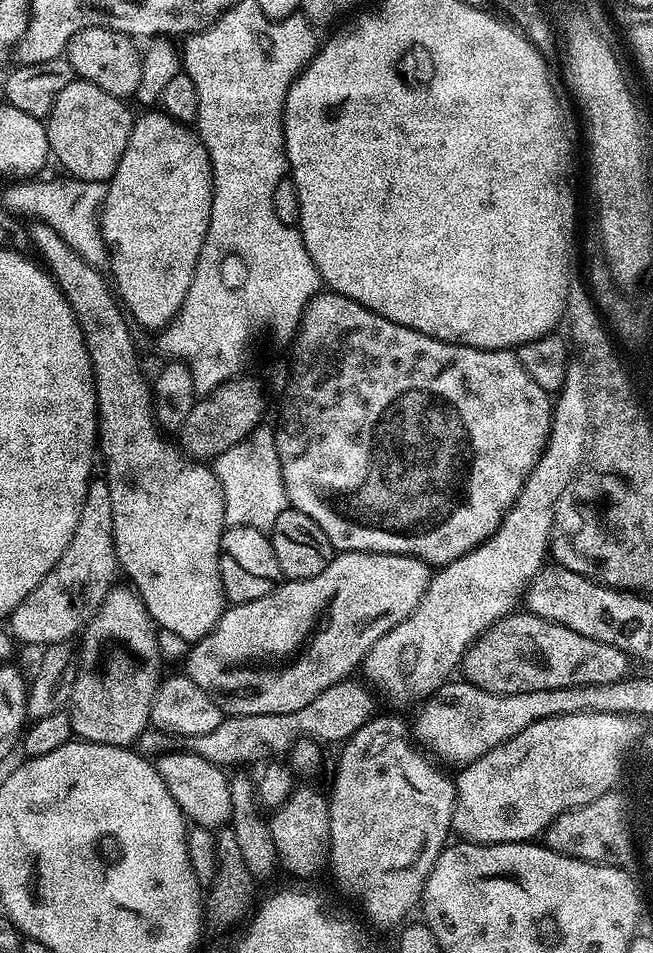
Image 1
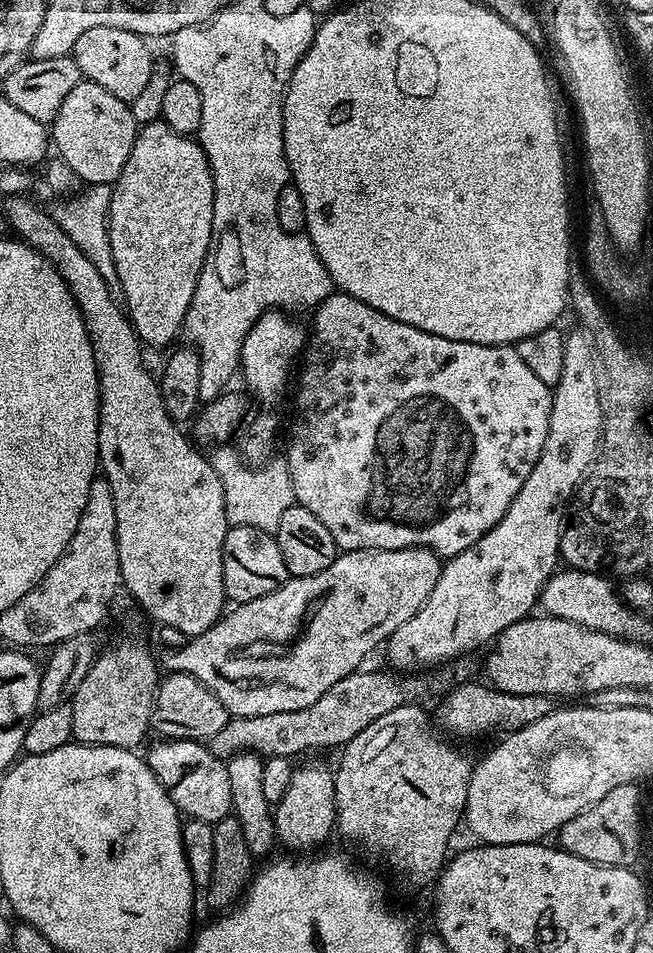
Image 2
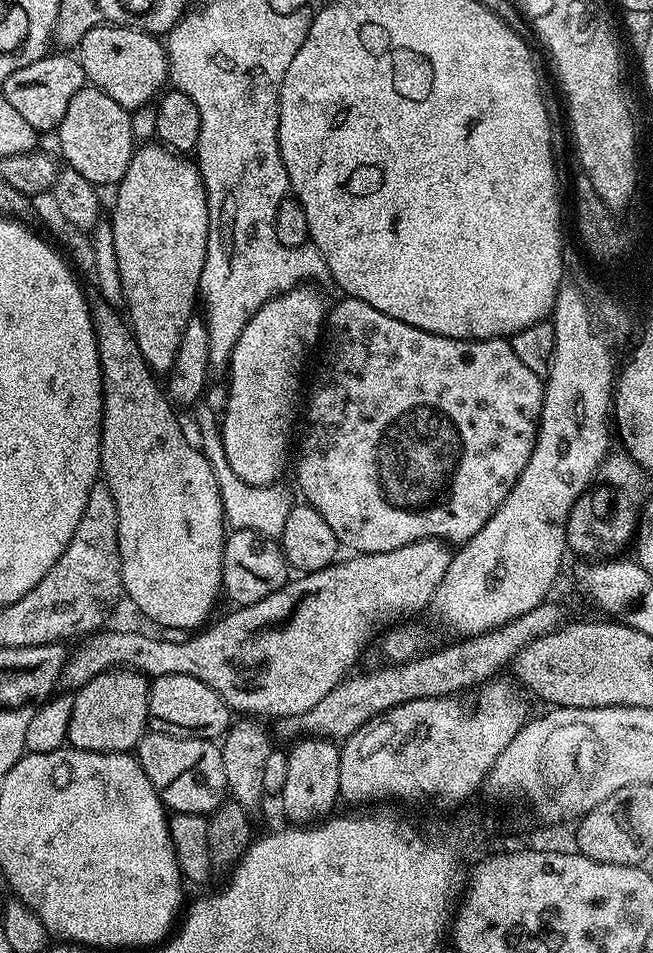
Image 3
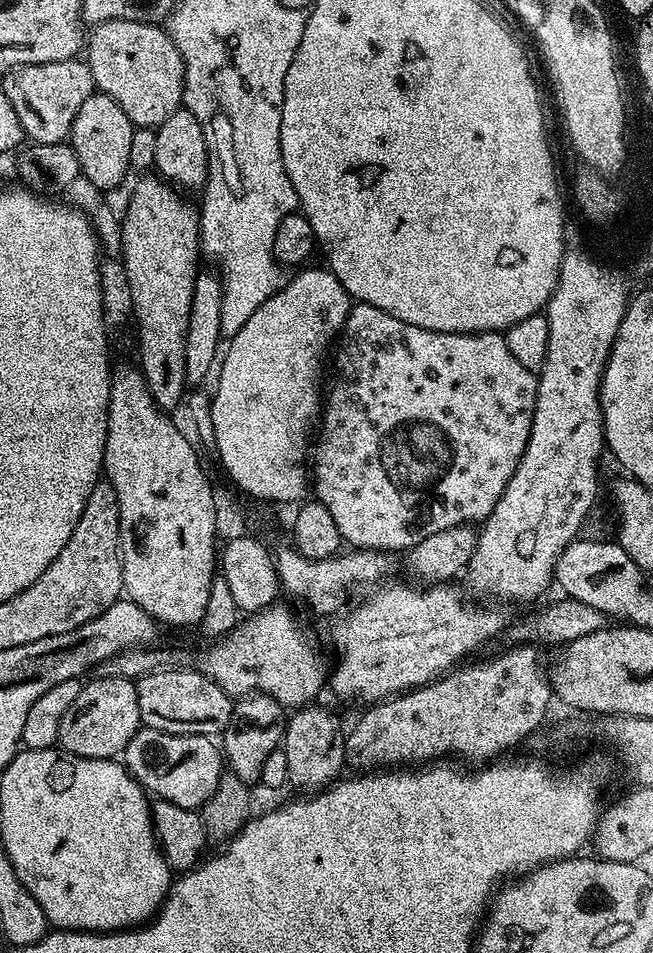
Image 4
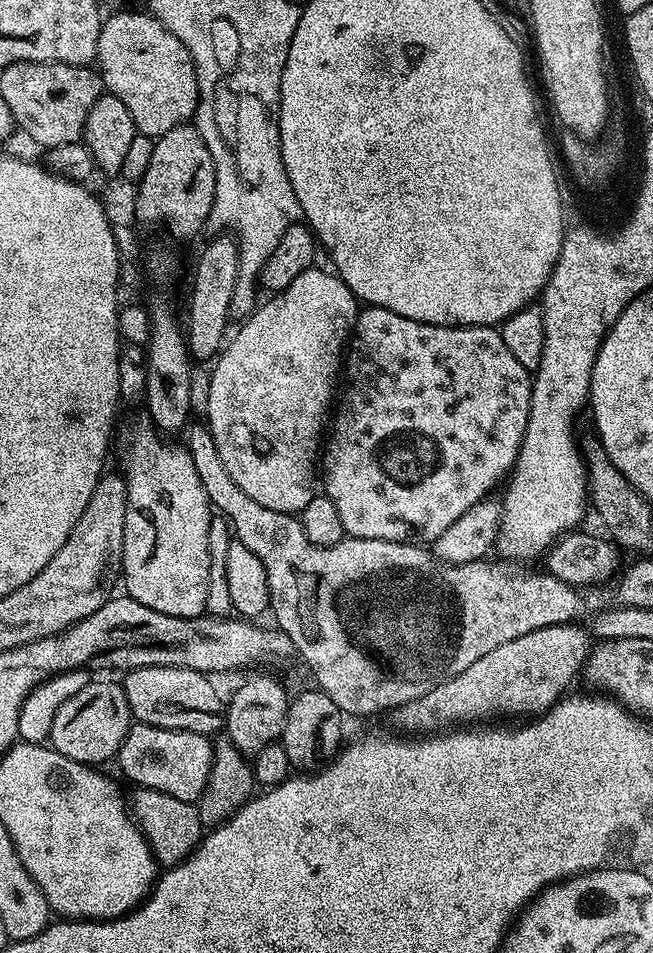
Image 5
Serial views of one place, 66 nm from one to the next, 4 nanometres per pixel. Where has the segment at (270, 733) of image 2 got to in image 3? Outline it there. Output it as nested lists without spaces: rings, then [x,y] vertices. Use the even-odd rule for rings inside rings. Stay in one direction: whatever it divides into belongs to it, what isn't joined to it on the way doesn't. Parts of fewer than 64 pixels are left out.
[[[545,602],[534,610],[526,610],[518,618],[506,622],[500,628],[483,632],[477,636],[457,639],[457,644],[450,644],[441,652],[422,654],[415,660],[403,664],[384,666],[374,672],[364,672],[361,676],[349,675],[314,710],[304,712],[300,716],[282,716],[275,721],[274,736],[277,741],[295,741],[305,734],[322,736],[329,740],[343,742],[355,734],[360,727],[375,716],[381,716],[399,704],[405,704],[418,698],[438,698],[462,694],[466,688],[473,689],[485,681],[499,677],[500,672],[509,667],[517,653],[521,652],[534,638],[542,638],[556,631],[565,623],[564,608],[560,604]]]

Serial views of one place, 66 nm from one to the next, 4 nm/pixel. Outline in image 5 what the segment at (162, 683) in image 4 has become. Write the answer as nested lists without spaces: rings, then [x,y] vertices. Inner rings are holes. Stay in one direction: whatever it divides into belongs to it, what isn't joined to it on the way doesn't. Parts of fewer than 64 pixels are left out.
[[[146,666],[123,673],[122,687],[133,721],[187,732],[213,734],[225,727],[226,700],[202,672],[174,666]]]

